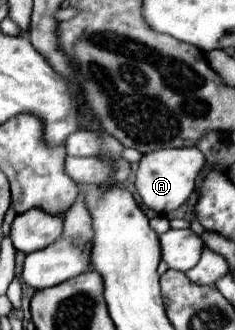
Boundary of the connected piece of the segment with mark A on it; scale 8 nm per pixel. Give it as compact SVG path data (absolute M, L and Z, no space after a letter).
M197 147L161 149L161 151L153 151L153 153L143 155L139 161L139 167L135 171L135 187L141 195L143 205L157 211L157 213L175 211L195 191L195 183L197 183L197 177L203 167L205 167L205 157Z

